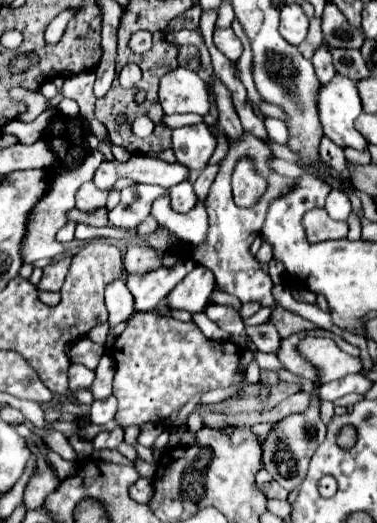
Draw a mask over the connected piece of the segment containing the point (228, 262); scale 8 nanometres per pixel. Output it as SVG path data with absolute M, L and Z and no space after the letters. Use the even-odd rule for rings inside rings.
M245 132L241 140L229 142L229 152L223 158L223 166L221 166L221 170L219 170L219 174L217 174L215 182L211 184L211 190L209 190L209 194L205 198L205 210L207 210L207 216L209 216L207 238L201 244L189 244L189 242L177 238L175 234L171 234L171 248L175 252L189 254L195 262L211 268L215 272L217 288L221 292L237 294L237 298L241 302L259 300L261 306L271 306L273 304L273 296L271 296L273 282L271 282L269 274L265 274L261 270L261 266L255 262L249 246L251 246L251 242L255 240L257 235L260 234L259 226L263 226L269 202L273 198L277 198L279 194L283 194L293 184L293 180L283 178L283 176L279 176L279 174L275 174L275 172L271 172L267 168L269 156L271 156L269 148L257 136L253 136L249 132ZM239 158L251 158L255 162L255 170L259 170L259 174L263 174L263 178L267 178L267 194L263 194L263 198L255 206L251 206L251 210L243 210L243 208L235 206L235 202L231 198L231 174L233 174L235 162ZM253 226L257 226L257 228L253 228ZM254 232L259 233L253 236Z

